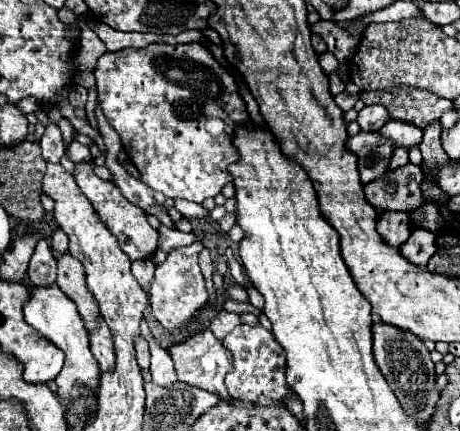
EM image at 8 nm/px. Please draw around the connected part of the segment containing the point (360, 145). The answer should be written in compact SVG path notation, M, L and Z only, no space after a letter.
M360 132L348 140L348 150L358 156L360 182L368 184L388 170L392 156L392 142L384 140L378 132Z

